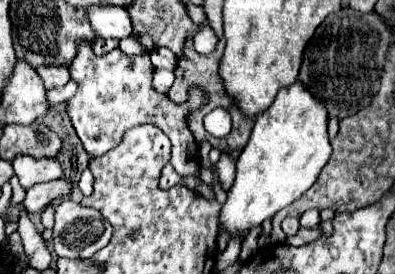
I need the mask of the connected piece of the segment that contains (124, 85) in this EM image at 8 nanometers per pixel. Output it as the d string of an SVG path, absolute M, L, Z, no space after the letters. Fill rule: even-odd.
M81 43L77 57L69 65L71 79L77 83L77 93L67 101L67 115L89 157L101 157L117 147L129 127L151 123L169 137L173 145L171 163L175 171L183 177L199 177L199 147L187 129L185 117L189 111L201 107L201 103L206 103L205 92L199 87L192 87L189 101L175 105L167 95L153 91L153 68L149 53L129 57L121 49L115 49L103 57L97 57L87 43Z

